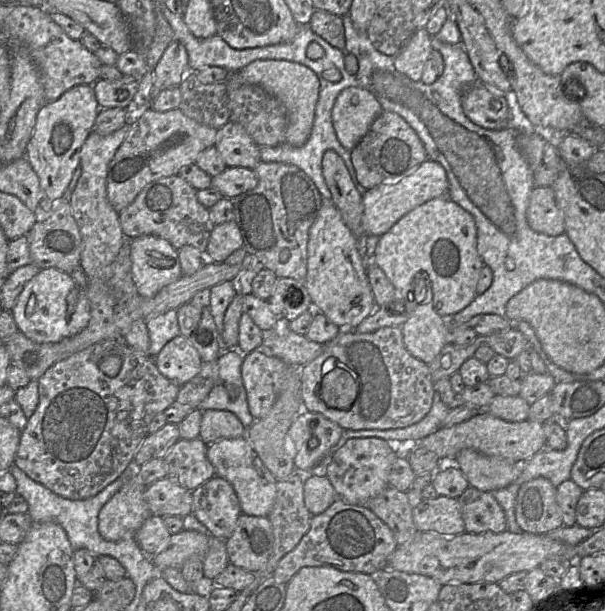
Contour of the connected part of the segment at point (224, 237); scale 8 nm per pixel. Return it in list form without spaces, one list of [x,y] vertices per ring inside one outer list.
[[[234,220],[215,225],[205,251],[207,261],[224,262],[234,251],[242,248],[243,240]]]

